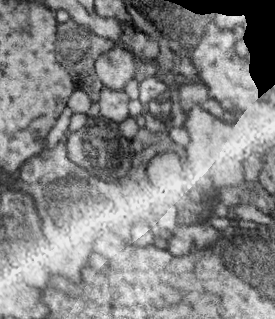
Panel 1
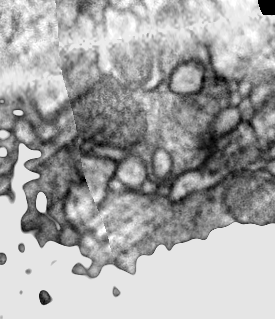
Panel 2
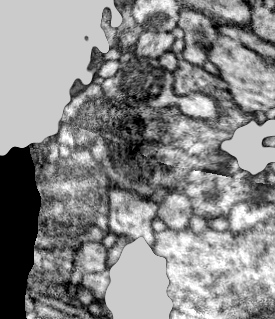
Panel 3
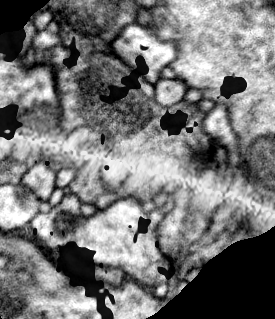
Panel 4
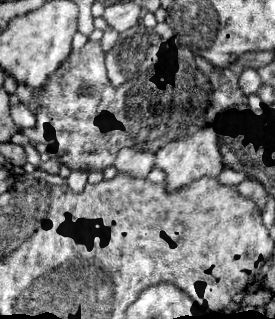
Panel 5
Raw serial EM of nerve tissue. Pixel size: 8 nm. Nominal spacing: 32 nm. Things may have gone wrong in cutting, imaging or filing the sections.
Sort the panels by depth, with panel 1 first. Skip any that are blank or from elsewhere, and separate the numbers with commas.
1, 2, 4, 3, 5

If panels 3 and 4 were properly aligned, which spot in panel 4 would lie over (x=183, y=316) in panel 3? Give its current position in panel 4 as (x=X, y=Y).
(x=255, y=26)

